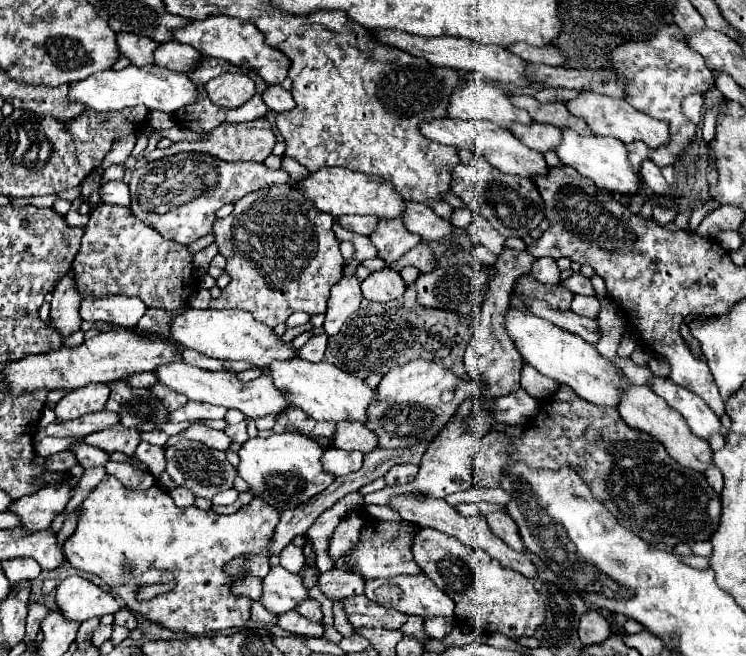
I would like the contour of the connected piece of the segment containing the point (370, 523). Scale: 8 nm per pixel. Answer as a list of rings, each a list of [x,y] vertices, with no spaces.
[[[366,517],[366,523],[360,531],[360,541],[358,545],[354,545],[350,549],[350,553],[342,555],[338,561],[334,561],[334,567],[336,569],[350,569],[352,573],[358,573],[362,575],[364,579],[370,579],[370,577],[396,577],[396,575],[402,575],[402,573],[420,573],[420,567],[418,563],[414,563],[414,557],[412,557],[412,539],[418,531],[418,525],[416,523],[406,523],[404,519],[400,521],[380,521],[380,519],[372,519],[372,517]]]

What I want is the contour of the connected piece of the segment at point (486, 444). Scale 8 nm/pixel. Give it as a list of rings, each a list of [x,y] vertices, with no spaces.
[[[560,385],[554,397],[540,403],[534,423],[524,431],[522,439],[514,441],[512,451],[508,451],[508,439],[498,431],[492,431],[482,439],[480,451],[474,457],[474,473],[472,473],[474,485],[498,487],[500,475],[506,469],[506,463],[518,461],[518,459],[538,469],[540,467],[558,469],[564,465],[574,467],[578,475],[588,483],[592,495],[600,503],[604,503],[616,519],[620,519],[618,523],[638,533],[642,539],[650,543],[664,543],[668,547],[674,547],[678,543],[710,541],[710,537],[718,529],[720,515],[722,515],[722,499],[720,499],[720,493],[716,493],[708,485],[704,473],[682,467],[678,461],[674,461],[668,455],[666,447],[658,439],[654,439],[644,431],[628,427],[614,407],[598,407],[598,405],[586,403],[584,399],[574,395],[574,391],[570,391],[570,387],[566,385]]]

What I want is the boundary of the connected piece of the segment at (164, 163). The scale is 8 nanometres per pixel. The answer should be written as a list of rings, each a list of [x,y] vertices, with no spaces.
[[[178,153],[134,169],[130,179],[130,211],[142,223],[162,233],[162,237],[190,245],[212,233],[216,211],[222,205],[236,203],[244,195],[276,183],[288,183],[288,173],[284,169],[272,171],[254,161],[228,163],[208,153]]]

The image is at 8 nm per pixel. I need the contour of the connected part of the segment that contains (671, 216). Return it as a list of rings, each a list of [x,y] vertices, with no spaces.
[[[654,209],[654,219],[660,223],[660,225],[666,225],[666,223],[672,223],[676,219],[676,211],[674,209]]]

